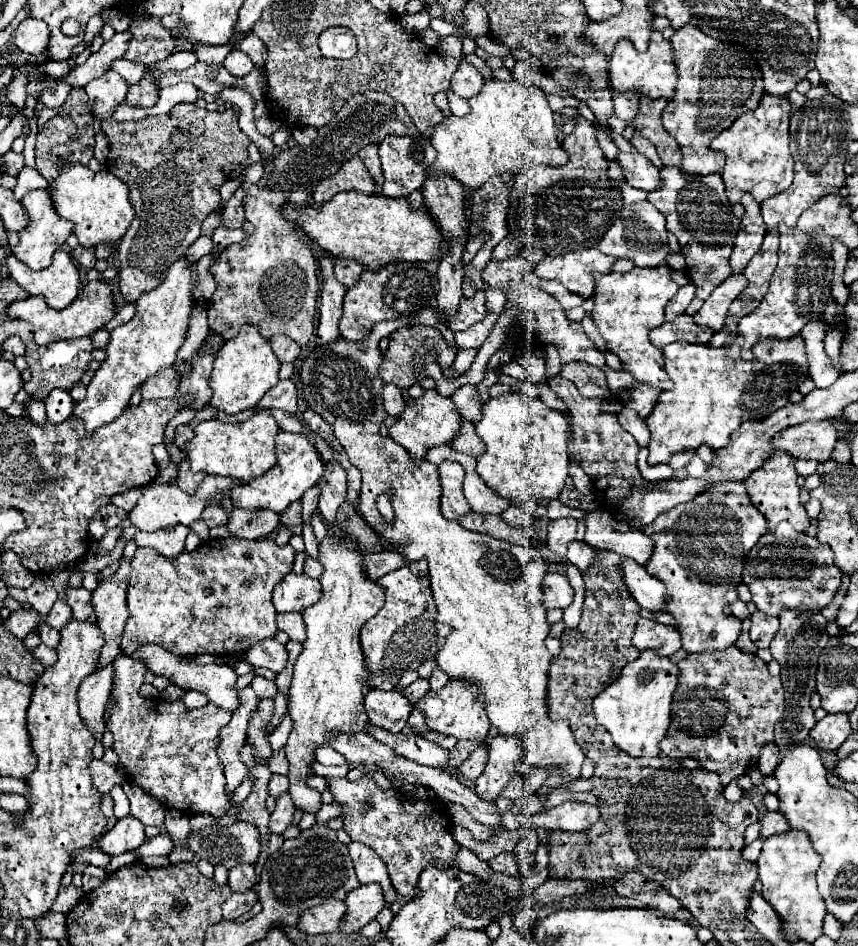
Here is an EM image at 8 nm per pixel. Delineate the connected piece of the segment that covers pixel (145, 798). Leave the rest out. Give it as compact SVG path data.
M125 782L123 790L131 802L131 814L135 818L139 818L143 824L149 826L157 826L161 834L167 834L165 822L163 822L163 806L157 798L151 798L149 794L145 794L139 786L133 786L133 782Z

